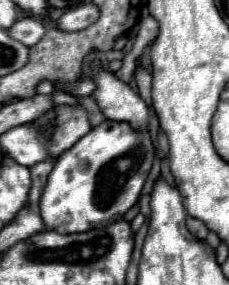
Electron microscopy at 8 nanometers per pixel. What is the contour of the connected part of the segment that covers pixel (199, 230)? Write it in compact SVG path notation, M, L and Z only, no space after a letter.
M187 218L187 230L189 230L197 240L205 240L207 234L209 234L209 230L205 228L205 224L199 222L199 220L195 220L195 218Z

